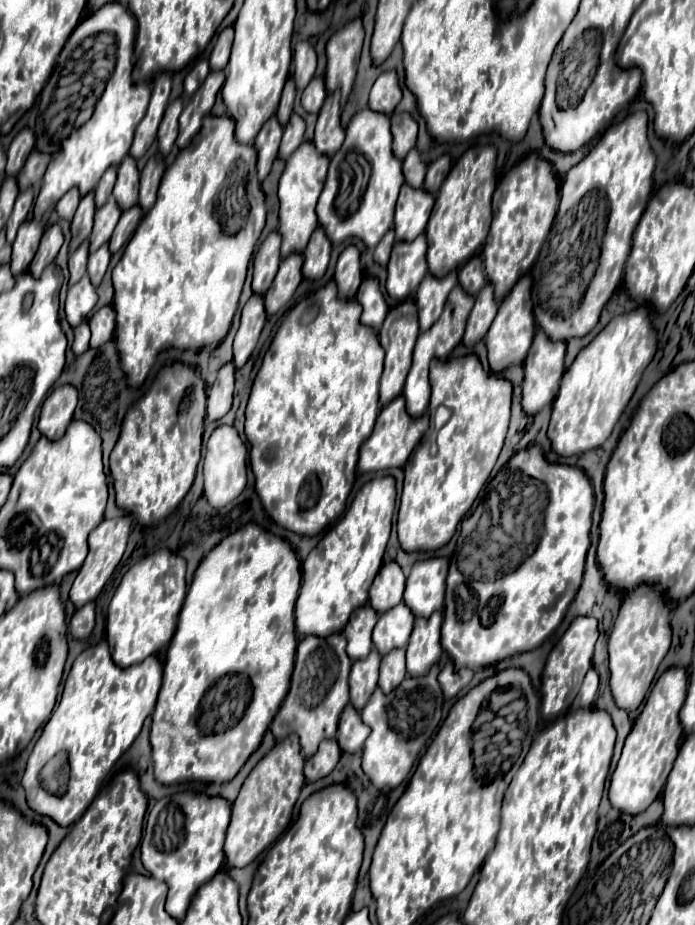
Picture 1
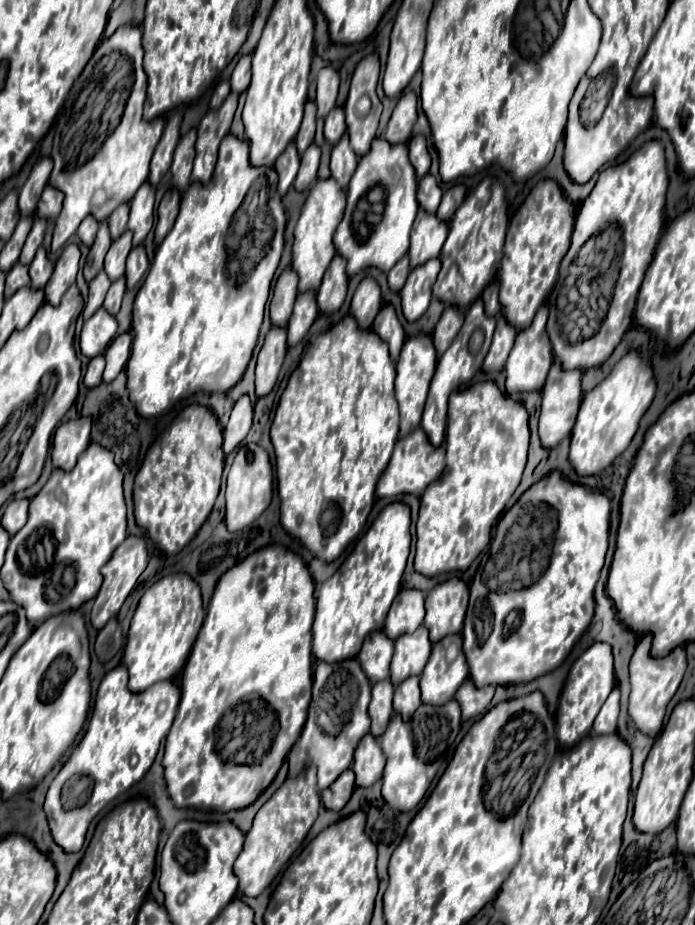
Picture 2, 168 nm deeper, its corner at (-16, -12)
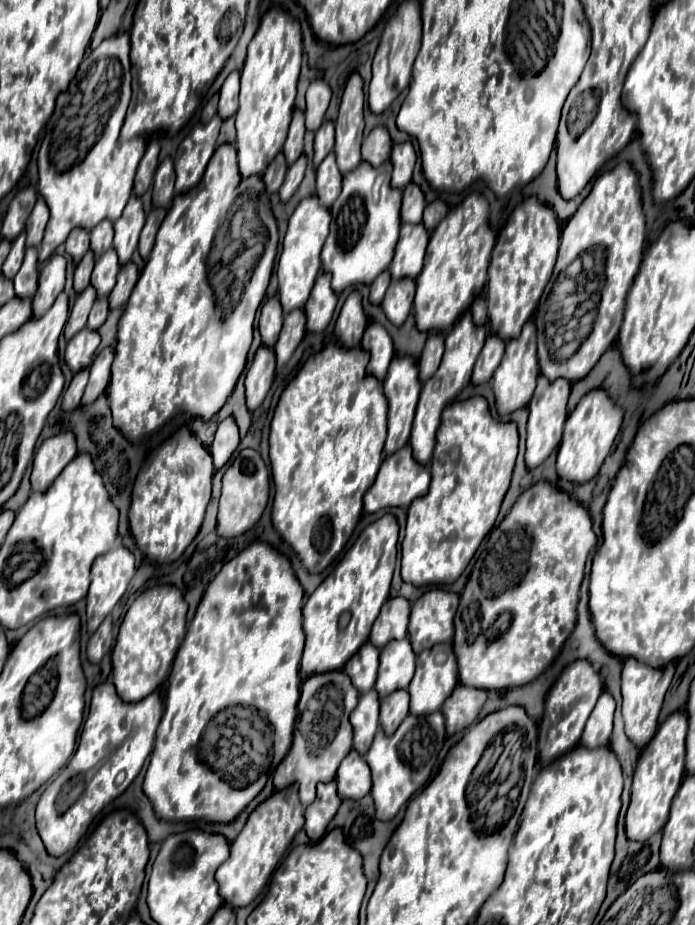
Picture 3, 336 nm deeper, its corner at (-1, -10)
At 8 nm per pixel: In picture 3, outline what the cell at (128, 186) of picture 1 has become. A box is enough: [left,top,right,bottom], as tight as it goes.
[113,195,145,265]

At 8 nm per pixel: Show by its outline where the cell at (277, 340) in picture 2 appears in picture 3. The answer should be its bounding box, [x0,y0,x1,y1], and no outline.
[245,345,275,411]

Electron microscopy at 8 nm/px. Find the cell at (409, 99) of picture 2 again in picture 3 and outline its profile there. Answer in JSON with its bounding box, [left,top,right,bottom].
[361,125,393,167]

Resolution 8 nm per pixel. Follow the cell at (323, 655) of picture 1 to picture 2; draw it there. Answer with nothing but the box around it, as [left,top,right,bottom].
[288,659,372,789]

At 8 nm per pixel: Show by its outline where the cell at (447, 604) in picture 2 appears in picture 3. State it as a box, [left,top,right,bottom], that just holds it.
[409,589,459,655]

